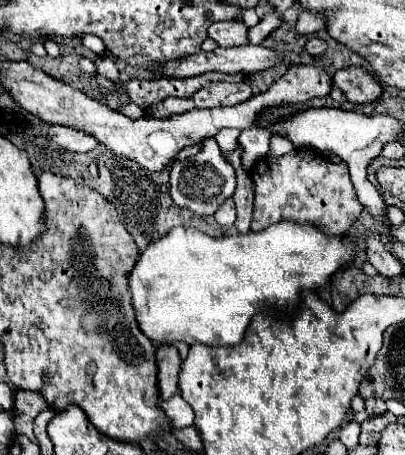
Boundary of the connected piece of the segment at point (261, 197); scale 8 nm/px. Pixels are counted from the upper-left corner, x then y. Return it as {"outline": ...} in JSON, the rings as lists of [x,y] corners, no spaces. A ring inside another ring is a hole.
{"outline":[[[294,148],[278,158],[264,156],[252,168],[250,178],[254,182],[254,214],[250,226],[254,232],[280,220],[294,220],[298,224],[312,222],[326,230],[326,234],[342,236],[364,210],[354,192],[348,166],[344,162],[334,164],[314,150]]]}

